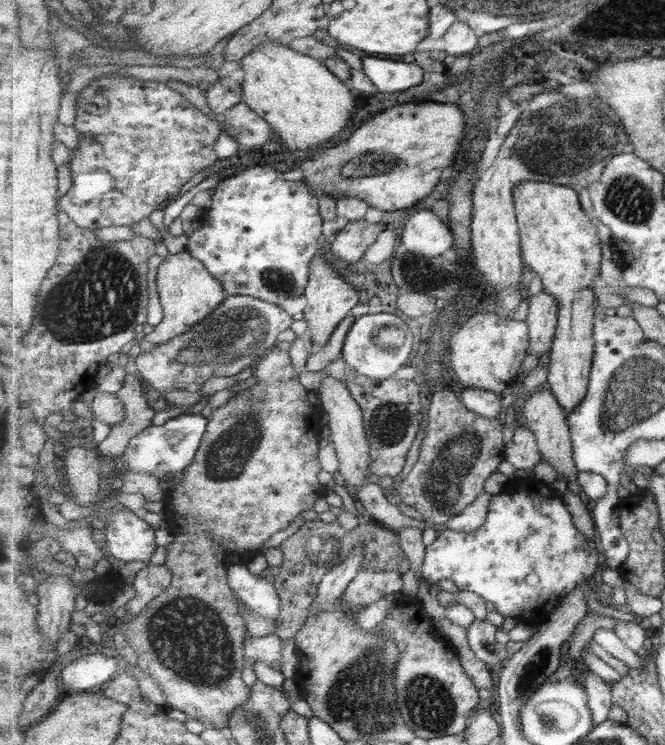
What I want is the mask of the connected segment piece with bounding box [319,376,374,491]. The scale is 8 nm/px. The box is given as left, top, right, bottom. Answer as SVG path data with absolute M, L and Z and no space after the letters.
M325 376L320 384L320 409L328 415L328 426L332 430L331 440L339 460L339 471L344 478L347 488L355 491L367 482L371 472L371 441L365 430L364 413L344 380Z

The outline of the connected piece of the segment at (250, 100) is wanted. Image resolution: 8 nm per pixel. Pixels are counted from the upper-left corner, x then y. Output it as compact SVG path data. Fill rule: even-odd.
M267 39L267 41L257 46L251 54L243 57L243 59L240 60L240 67L245 72L244 79L242 80L245 104L248 104L253 110L256 110L257 114L261 115L261 118L265 118L265 120L269 121L269 124L272 126L273 130L275 130L276 134L283 140L283 142L289 144L293 150L307 150L307 148L311 148L311 146L317 146L317 150L321 150L319 146L321 146L323 142L328 146L337 143L336 139L339 138L339 132L347 128L353 108L355 108L355 105L356 107L359 105L357 104L358 101L355 101L355 96L353 96L353 92L351 92L351 87L347 86L347 82L339 79L333 74L333 72L325 66L323 61L309 56L307 53L297 52L296 50L291 49L289 45L277 43L277 41L273 41L273 39Z

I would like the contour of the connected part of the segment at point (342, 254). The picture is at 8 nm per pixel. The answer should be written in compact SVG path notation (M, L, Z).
M367 220L359 222L347 222L334 239L330 240L330 246L335 256L347 264L355 264L363 258L363 252L377 242L379 234L385 230L383 222L371 224Z

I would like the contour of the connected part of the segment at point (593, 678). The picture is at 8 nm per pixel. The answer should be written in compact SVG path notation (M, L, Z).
M597 673L583 676L587 695L589 695L589 708L593 711L595 726L609 720L610 710L613 704L613 689L611 683L601 678Z

